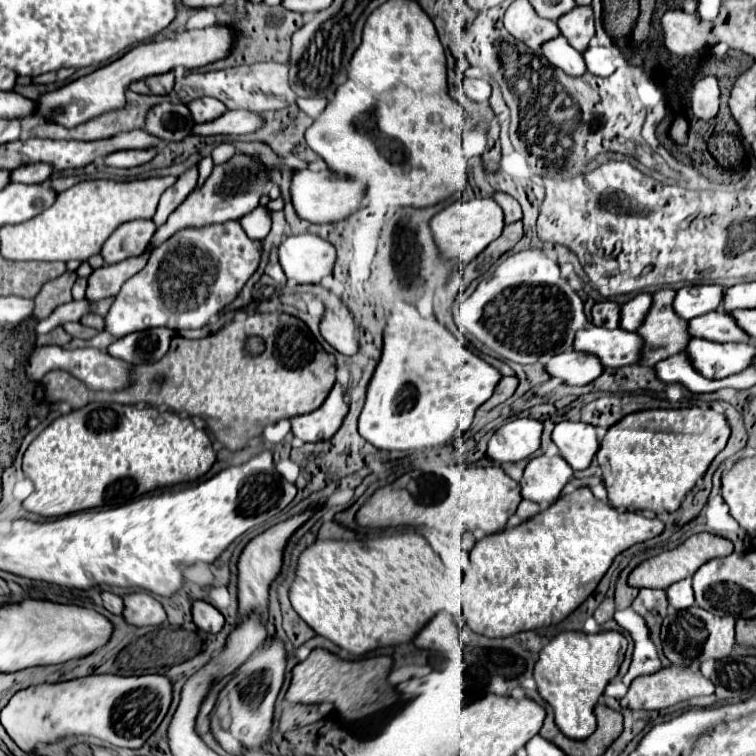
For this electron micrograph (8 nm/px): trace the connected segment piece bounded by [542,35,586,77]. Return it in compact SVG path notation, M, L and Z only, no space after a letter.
M562 35L544 43L542 53L550 61L550 65L562 69L570 77L582 77L586 73L586 63L582 59L582 53L570 47Z

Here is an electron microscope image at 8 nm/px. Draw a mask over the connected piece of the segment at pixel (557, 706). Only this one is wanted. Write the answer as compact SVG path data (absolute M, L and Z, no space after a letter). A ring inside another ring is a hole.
M564 631L556 635L542 651L534 667L538 693L554 707L558 729L570 739L586 739L596 731L594 705L604 687L618 675L626 653L626 637L620 631L600 631L594 635L582 631Z

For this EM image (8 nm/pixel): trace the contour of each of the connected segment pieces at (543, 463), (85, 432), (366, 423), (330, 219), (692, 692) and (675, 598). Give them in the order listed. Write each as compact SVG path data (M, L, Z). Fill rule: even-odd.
M534 457L528 461L524 477L520 479L522 497L538 505L552 505L570 477L572 467L562 457Z
M90 403L54 419L26 449L22 467L34 483L34 493L24 499L24 509L42 517L62 517L94 507L120 507L150 491L196 481L208 473L214 461L216 451L208 433L196 429L190 419L182 419L172 411L160 413L154 407L138 409L120 403Z
M404 303L388 317L382 359L366 391L358 431L384 451L446 445L470 429L476 409L492 397L500 379L498 369L466 349L434 315L424 319L414 305Z
M302 169L292 175L290 181L290 199L294 205L294 211L300 219L306 219L310 223L334 223L346 219L362 201L364 197L364 185L354 179L338 177L330 171L310 171Z
M670 665L670 667L664 667L648 677L638 677L636 681L632 681L628 693L622 697L622 707L630 707L630 709L636 709L638 703L642 703L644 709L648 711L658 711L658 709L666 709L670 705L676 705L680 701L686 701L686 699L692 699L692 697L698 697L698 695L712 695L714 693L714 685L710 679L706 679L700 671L692 671L690 667L676 667L676 665Z
M692 579L678 581L676 585L670 585L668 591L668 603L674 609L688 609L694 605L694 591L692 591Z

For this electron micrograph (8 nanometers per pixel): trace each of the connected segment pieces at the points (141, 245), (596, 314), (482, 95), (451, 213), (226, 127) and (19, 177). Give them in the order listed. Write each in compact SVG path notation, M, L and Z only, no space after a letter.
M138 219L138 221L128 221L126 225L120 225L104 243L102 247L102 257L106 263L120 263L130 257L140 257L152 235L156 233L154 221Z
M600 301L592 307L592 323L606 327L606 329L618 329L620 327L620 305L614 301Z
M464 79L462 81L462 91L478 103L484 103L490 99L490 83L486 79Z
M472 199L466 203L456 201L432 217L430 229L432 229L432 237L436 241L436 247L440 251L440 259L460 261L462 265L468 265L494 239L500 237L500 233L504 229L502 209L494 199Z
M226 111L208 125L194 125L196 135L250 135L266 125L264 117L252 111Z
M34 163L34 165L24 165L20 169L14 169L10 173L10 183L26 183L26 185L36 185L46 181L52 175L52 167L46 163Z

